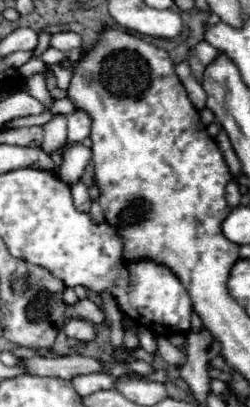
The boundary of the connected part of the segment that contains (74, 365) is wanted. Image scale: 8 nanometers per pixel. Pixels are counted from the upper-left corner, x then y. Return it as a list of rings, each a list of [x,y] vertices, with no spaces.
[[[78,353],[56,357],[56,359],[44,359],[44,357],[34,357],[26,359],[22,363],[28,373],[40,375],[40,377],[58,377],[58,379],[72,379],[82,373],[94,373],[94,371],[104,371],[102,363],[94,357],[84,357]]]

